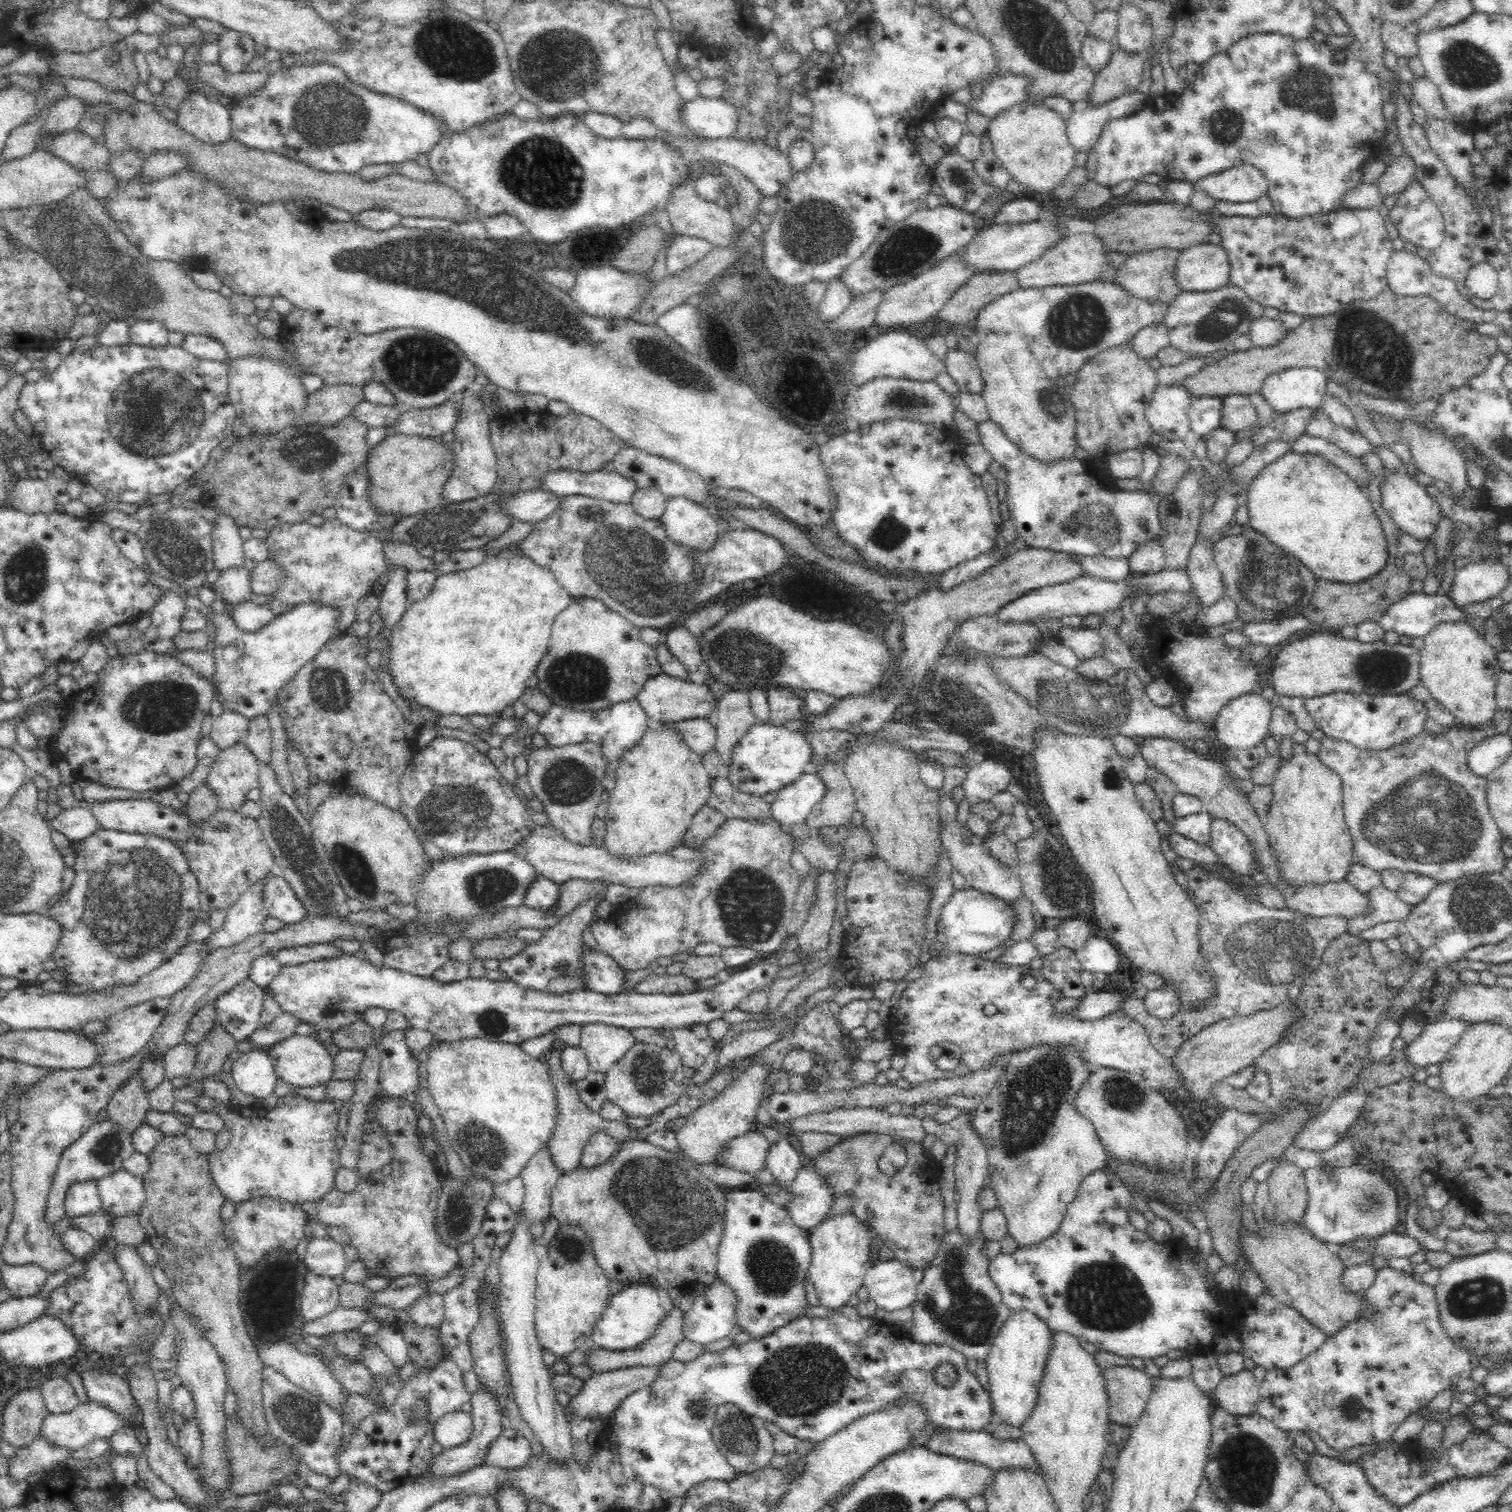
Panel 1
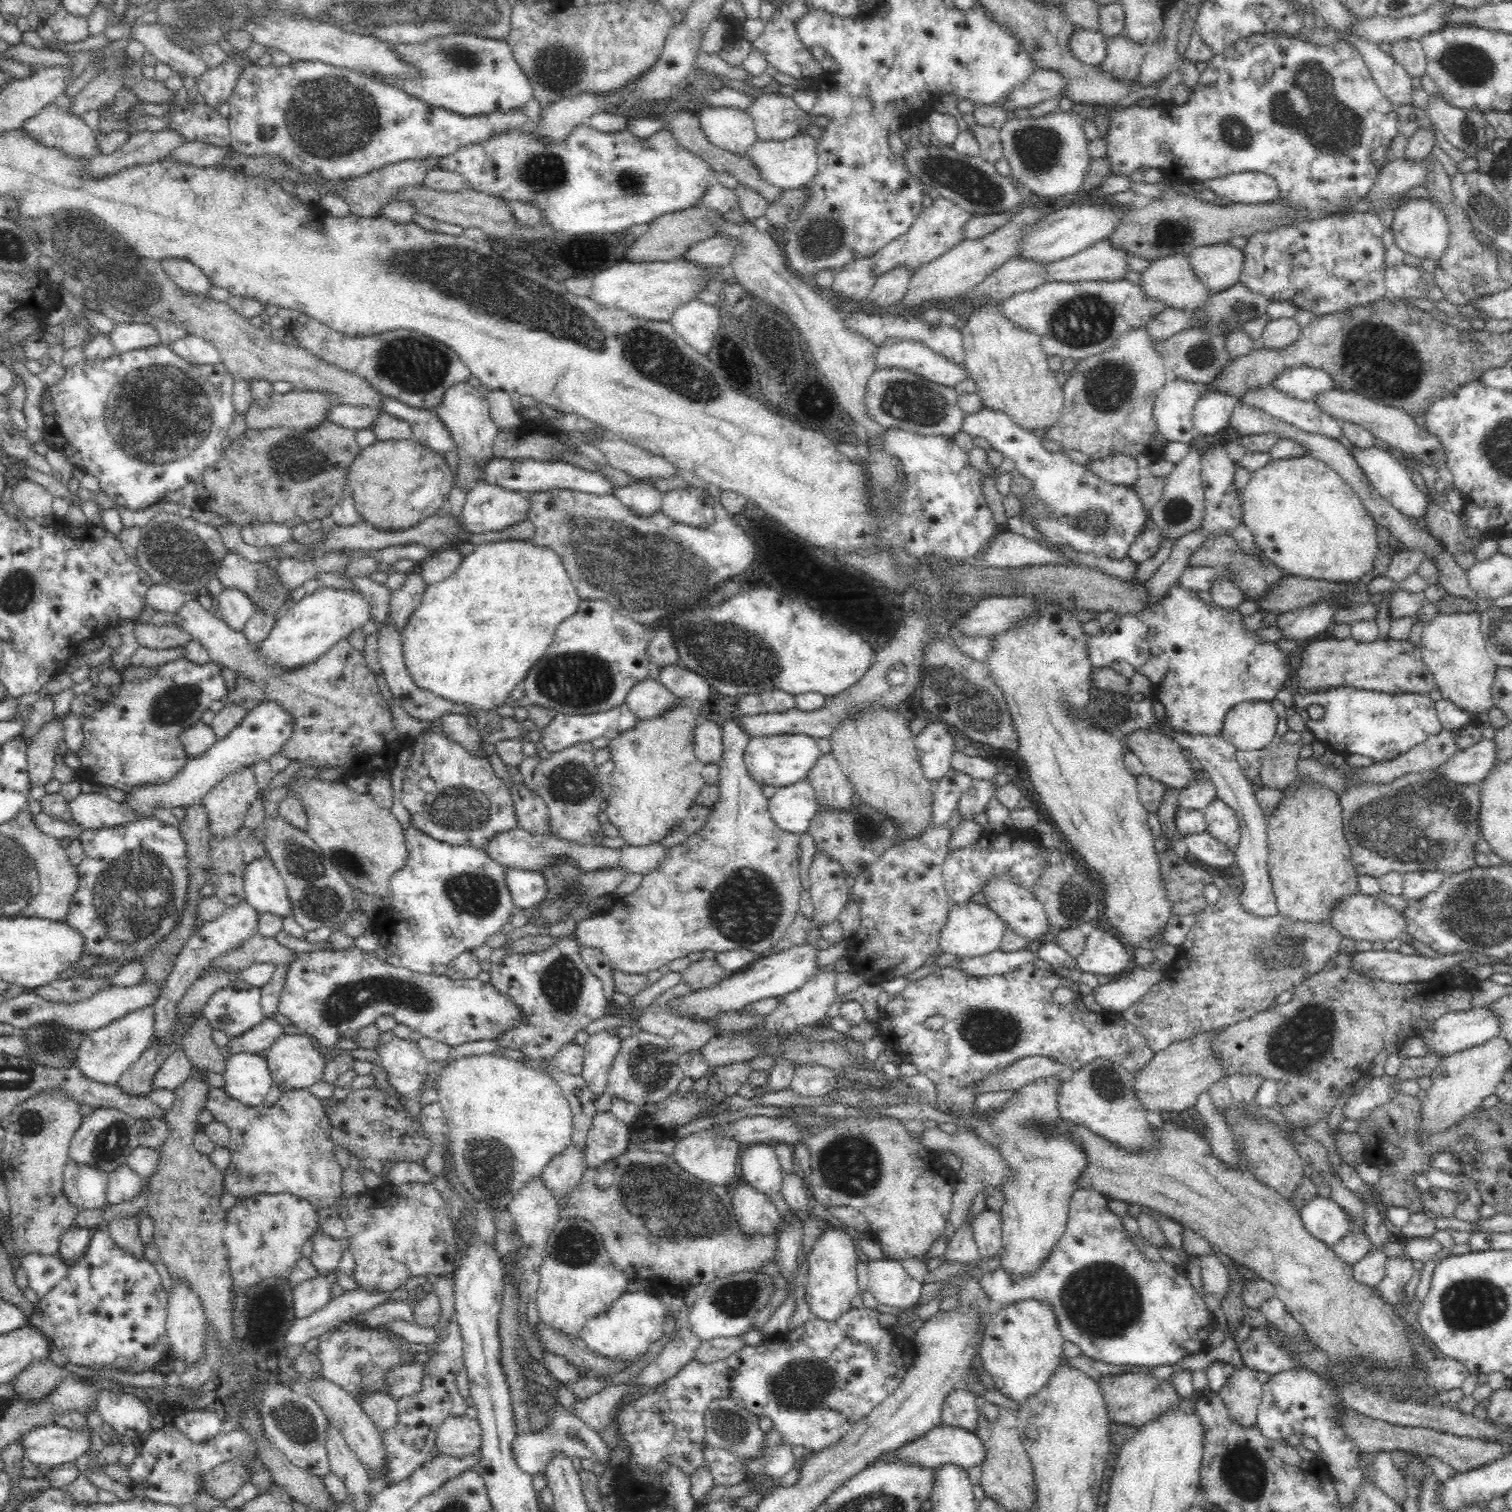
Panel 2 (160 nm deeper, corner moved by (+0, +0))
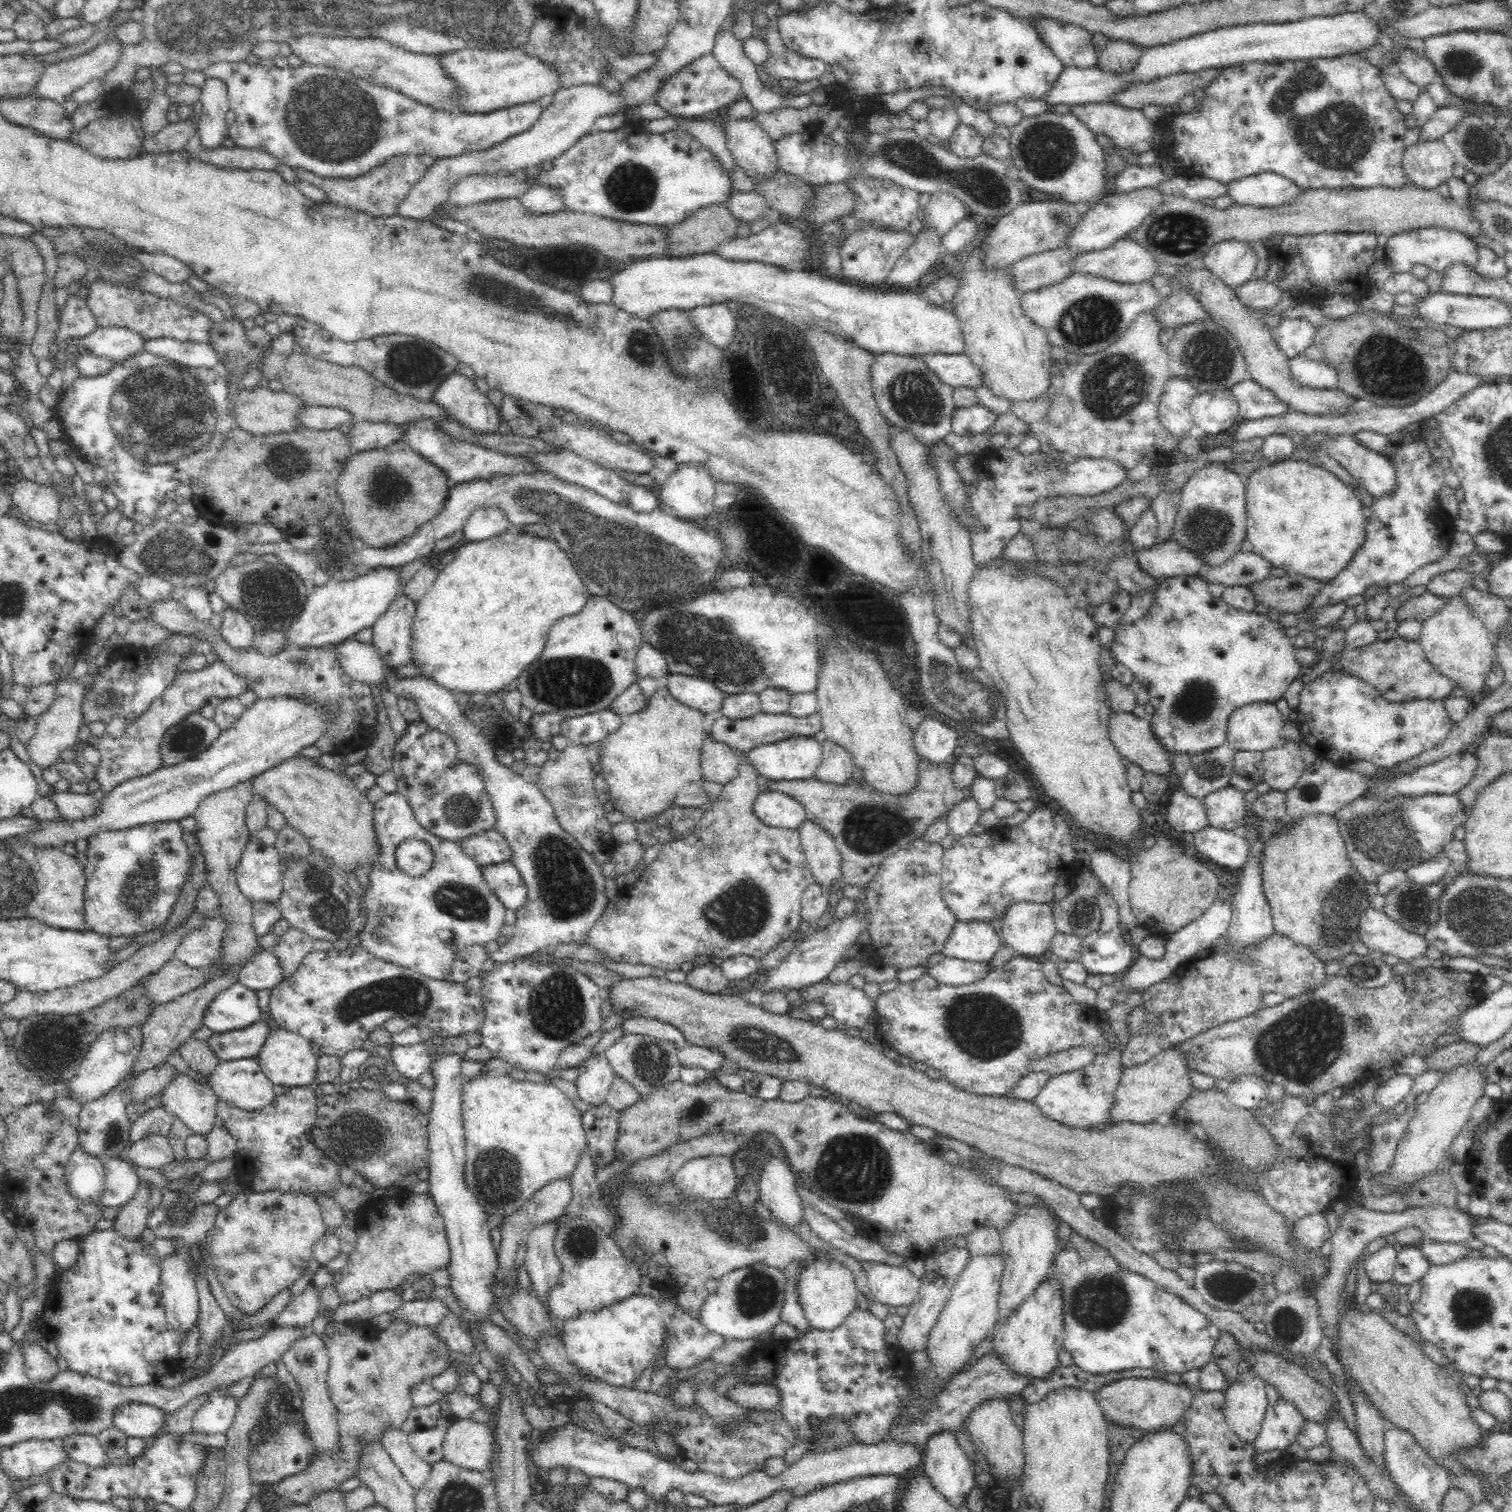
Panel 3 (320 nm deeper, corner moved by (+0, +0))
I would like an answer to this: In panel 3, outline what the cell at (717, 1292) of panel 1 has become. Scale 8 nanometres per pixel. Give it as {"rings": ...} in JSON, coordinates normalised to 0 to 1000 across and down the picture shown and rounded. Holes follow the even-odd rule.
{"rings":[[[503,835],[487,839],[475,846],[474,853],[467,858],[464,864],[462,874],[468,880],[481,886],[501,886],[505,882],[511,882],[517,873],[520,849],[521,845],[517,840]]]}

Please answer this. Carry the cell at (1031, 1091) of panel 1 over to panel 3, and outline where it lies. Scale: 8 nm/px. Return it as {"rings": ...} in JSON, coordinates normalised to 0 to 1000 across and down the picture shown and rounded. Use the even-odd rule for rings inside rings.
{"rings":[[[678,798],[673,802],[671,806],[662,813],[664,840],[662,843],[659,875],[664,875],[667,872],[675,862],[683,857],[688,848],[696,840],[700,823],[698,823],[698,809],[694,803],[695,800]]]}

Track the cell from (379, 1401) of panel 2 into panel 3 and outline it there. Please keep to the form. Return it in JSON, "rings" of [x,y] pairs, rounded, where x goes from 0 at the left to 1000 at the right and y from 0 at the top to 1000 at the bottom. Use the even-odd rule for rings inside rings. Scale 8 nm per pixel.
{"rings":[[[255,945],[252,951],[253,956],[258,962],[259,968],[265,972],[267,978],[273,985],[280,983],[284,975],[284,968],[280,967],[271,956],[269,949],[265,945]]]}

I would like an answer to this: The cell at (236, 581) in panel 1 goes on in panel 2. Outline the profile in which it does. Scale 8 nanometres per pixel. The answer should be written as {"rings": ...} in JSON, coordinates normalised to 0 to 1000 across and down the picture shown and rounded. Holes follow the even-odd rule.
{"rings":[[[147,390],[146,392],[142,397],[142,407],[152,416],[161,418],[161,413],[169,405],[167,399],[159,390]]]}

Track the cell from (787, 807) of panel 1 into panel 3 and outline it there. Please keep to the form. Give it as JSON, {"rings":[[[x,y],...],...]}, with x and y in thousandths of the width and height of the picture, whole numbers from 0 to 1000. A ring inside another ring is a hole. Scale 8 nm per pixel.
{"rings":[[[503,524],[499,528],[497,538],[508,547],[528,548],[533,542],[530,532],[517,524]]]}

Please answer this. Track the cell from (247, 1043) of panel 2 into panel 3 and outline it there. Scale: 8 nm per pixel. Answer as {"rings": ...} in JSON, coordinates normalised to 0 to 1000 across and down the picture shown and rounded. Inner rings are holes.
{"rings":[[[168,676],[163,680],[142,683],[137,690],[146,702],[169,699],[177,687],[178,679],[175,676]]]}

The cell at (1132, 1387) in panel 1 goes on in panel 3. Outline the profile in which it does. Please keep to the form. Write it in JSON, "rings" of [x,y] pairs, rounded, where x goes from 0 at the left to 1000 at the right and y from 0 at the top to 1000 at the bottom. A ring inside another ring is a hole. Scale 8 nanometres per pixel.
{"rings":[[[743,911],[739,914],[735,914],[724,921],[730,938],[732,940],[744,944],[751,944],[757,948],[772,945],[785,933],[788,929],[789,923],[783,914],[775,915],[769,912]]]}

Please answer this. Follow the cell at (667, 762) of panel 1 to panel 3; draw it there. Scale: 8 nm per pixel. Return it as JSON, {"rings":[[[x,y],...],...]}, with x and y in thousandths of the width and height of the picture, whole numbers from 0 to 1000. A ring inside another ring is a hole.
{"rings":[[[436,450],[435,455],[429,462],[425,470],[413,474],[406,484],[396,491],[397,515],[401,517],[407,536],[411,536],[419,545],[430,542],[433,538],[446,532],[446,526],[450,521],[464,516],[464,496],[468,483],[466,483],[466,472],[456,468],[443,460],[441,454]]]}

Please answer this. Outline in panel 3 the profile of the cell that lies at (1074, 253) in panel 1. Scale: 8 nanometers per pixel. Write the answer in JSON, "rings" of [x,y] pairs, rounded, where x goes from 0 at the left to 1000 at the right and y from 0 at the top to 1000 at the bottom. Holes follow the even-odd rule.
{"rings":[[[745,156],[735,161],[733,164],[725,166],[718,166],[712,169],[710,175],[710,180],[721,181],[740,187],[761,187],[766,182],[767,173],[754,161]]]}

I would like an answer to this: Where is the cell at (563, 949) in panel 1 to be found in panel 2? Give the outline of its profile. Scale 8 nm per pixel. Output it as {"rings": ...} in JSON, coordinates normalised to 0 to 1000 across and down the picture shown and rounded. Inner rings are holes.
{"rings":[[[368,620],[367,625],[357,630],[337,630],[331,636],[325,637],[324,651],[340,662],[345,672],[340,679],[327,687],[330,693],[345,696],[348,699],[361,704],[368,696],[378,690],[381,684],[388,682],[392,676],[404,671],[399,661],[398,650],[385,636],[381,621]]]}

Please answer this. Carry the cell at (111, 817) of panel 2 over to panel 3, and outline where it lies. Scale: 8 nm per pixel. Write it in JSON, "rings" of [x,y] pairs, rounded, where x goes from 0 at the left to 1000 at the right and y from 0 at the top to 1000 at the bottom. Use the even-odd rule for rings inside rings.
{"rings":[[[34,522],[32,525],[28,527],[32,527],[37,532],[39,540],[44,542],[61,540],[62,537],[66,534],[66,530],[62,528],[60,524],[58,525],[50,525],[46,522],[39,524]]]}

